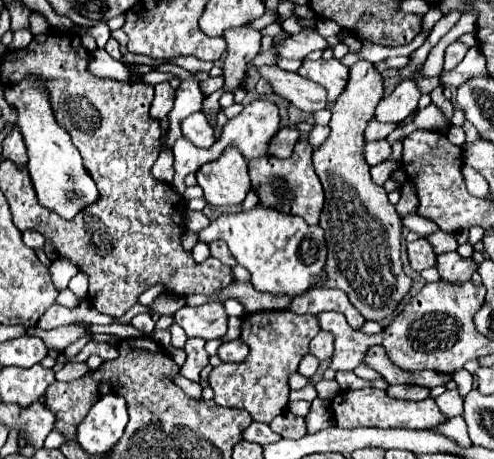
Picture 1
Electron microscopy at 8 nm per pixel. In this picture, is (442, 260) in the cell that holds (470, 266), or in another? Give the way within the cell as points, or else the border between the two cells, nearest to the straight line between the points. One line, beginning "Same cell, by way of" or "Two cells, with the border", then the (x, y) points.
Same cell, by way of (449, 274)

